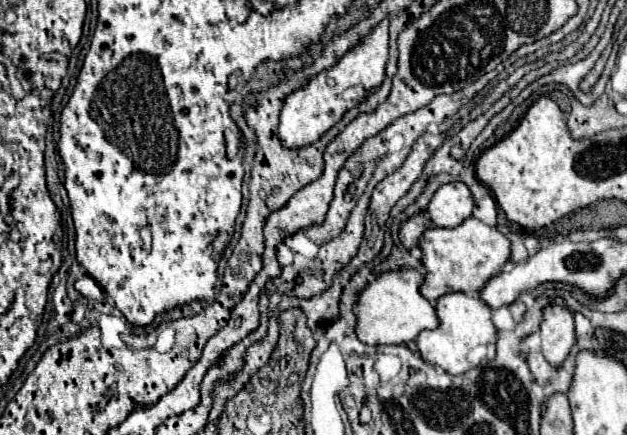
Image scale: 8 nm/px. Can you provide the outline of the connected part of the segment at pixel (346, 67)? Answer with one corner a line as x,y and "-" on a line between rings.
385,17
377,27
373,27
371,33
361,37
359,43
353,49
349,49
333,67
313,75
303,87
295,89
285,97
279,123
279,139
283,141
285,147
303,147
307,143
317,141
329,127
333,127
341,119
341,115
347,109
355,107
359,99
363,99
363,97
347,97
345,91
363,89
363,93
367,91
369,95
381,85
389,53
387,27
389,27
389,17

